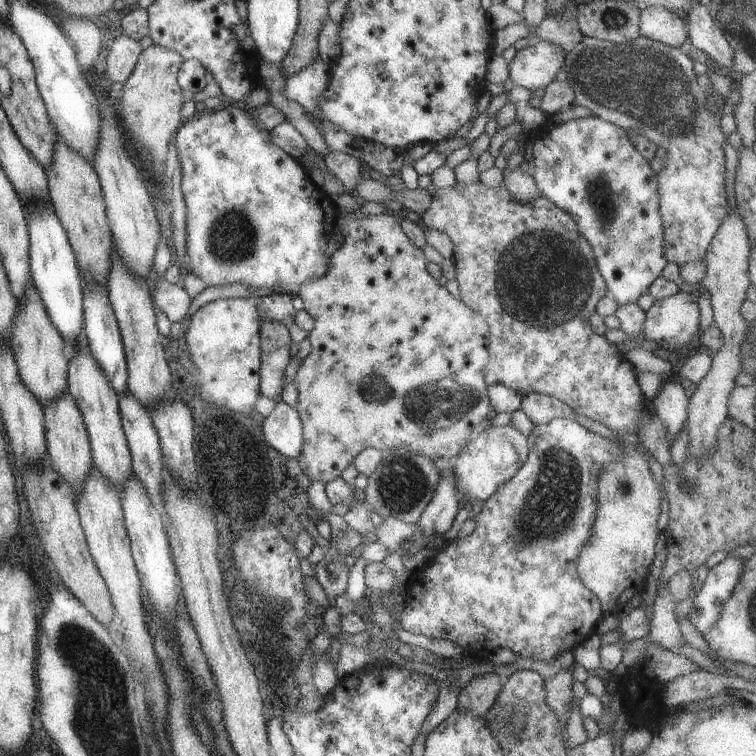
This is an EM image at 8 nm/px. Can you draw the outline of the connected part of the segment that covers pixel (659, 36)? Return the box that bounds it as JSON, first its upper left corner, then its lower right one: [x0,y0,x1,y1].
[639,6,689,48]

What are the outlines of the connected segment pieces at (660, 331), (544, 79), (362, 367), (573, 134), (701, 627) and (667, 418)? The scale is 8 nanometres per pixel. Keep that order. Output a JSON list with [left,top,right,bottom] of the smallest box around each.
[[644,291,700,351],[508,42,566,91],[293,208,493,484],[532,116,667,306],[687,555,744,635],[651,382,688,443]]

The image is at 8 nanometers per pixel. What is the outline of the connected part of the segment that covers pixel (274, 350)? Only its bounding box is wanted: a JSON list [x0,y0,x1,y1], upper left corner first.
[260,320,290,402]

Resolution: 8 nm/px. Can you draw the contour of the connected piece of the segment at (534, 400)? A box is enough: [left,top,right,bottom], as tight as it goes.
[521,392,575,426]

